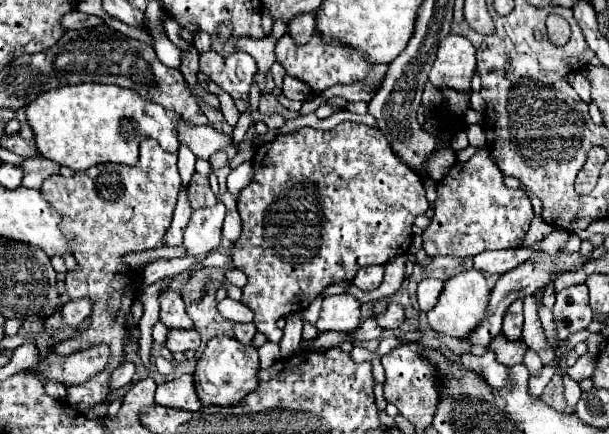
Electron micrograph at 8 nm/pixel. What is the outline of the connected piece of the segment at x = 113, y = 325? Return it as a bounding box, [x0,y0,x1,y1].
[41,138,181,412]

